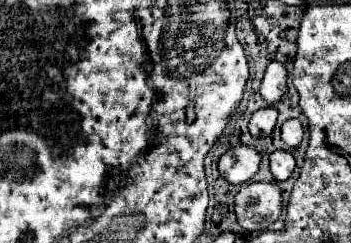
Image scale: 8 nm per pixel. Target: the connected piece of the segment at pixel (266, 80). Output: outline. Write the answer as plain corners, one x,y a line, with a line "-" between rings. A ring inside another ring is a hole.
271,62
261,82
261,96
269,104
275,104
281,100
285,92
287,92
287,70
281,62

